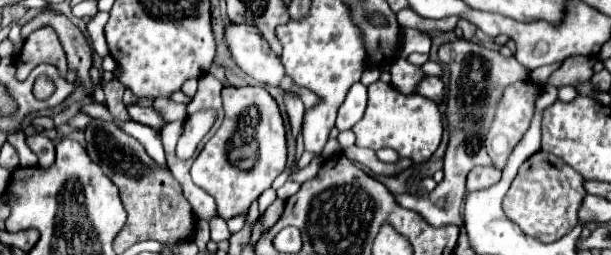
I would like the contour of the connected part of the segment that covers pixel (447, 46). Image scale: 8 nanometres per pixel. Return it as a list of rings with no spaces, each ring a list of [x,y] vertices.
[[[454,39],[452,43],[444,43],[438,49],[438,57],[450,69],[448,91],[444,97],[446,121],[448,121],[448,131],[450,131],[448,147],[444,155],[444,179],[428,195],[402,193],[402,195],[396,195],[396,201],[400,206],[408,207],[416,211],[418,215],[422,215],[424,221],[430,223],[432,227],[444,227],[444,225],[462,227],[464,221],[460,215],[460,205],[466,193],[464,189],[466,175],[476,165],[490,165],[484,139],[486,139],[486,131],[490,129],[494,121],[498,101],[508,85],[530,79],[530,69],[518,63],[514,57],[504,57],[500,51],[486,49],[466,39]]]

